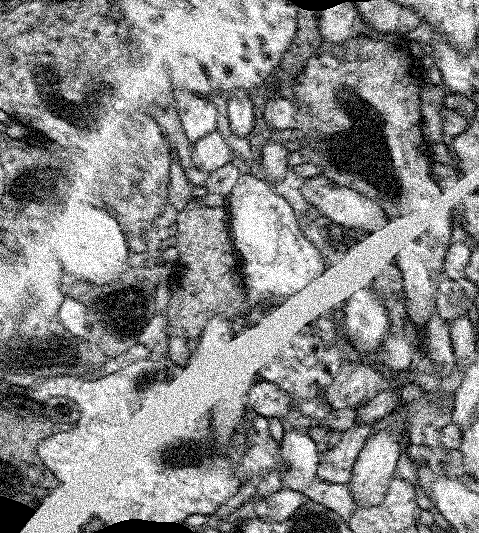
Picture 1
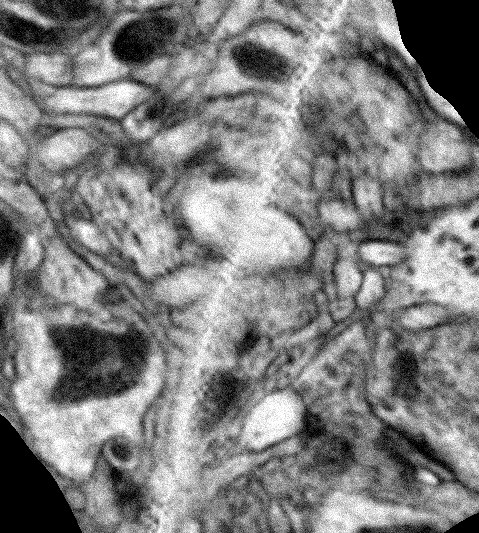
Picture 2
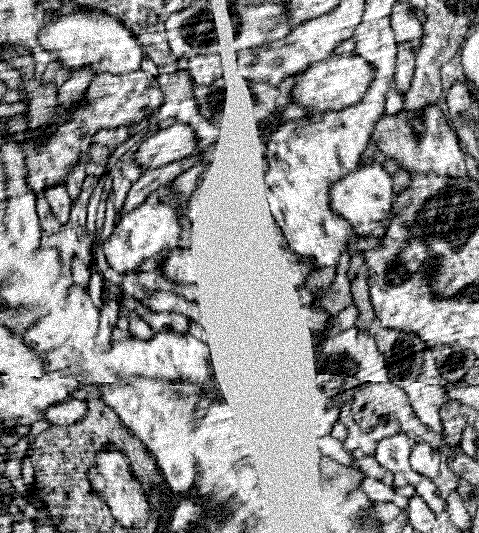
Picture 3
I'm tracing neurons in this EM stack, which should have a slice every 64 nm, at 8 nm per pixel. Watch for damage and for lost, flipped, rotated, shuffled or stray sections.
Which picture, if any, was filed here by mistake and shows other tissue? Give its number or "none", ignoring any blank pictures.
none

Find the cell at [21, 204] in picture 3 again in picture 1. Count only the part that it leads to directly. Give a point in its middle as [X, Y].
[279, 114]

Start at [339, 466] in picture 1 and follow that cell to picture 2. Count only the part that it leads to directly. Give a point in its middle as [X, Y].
[46, 185]

